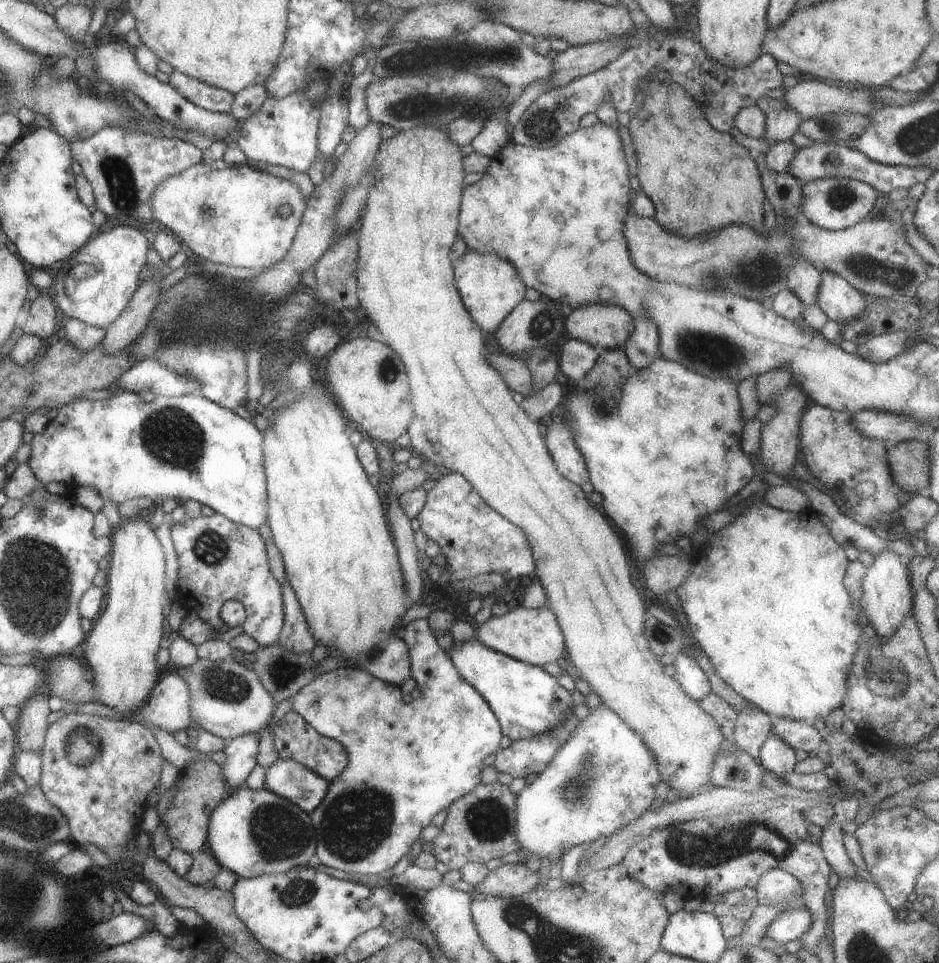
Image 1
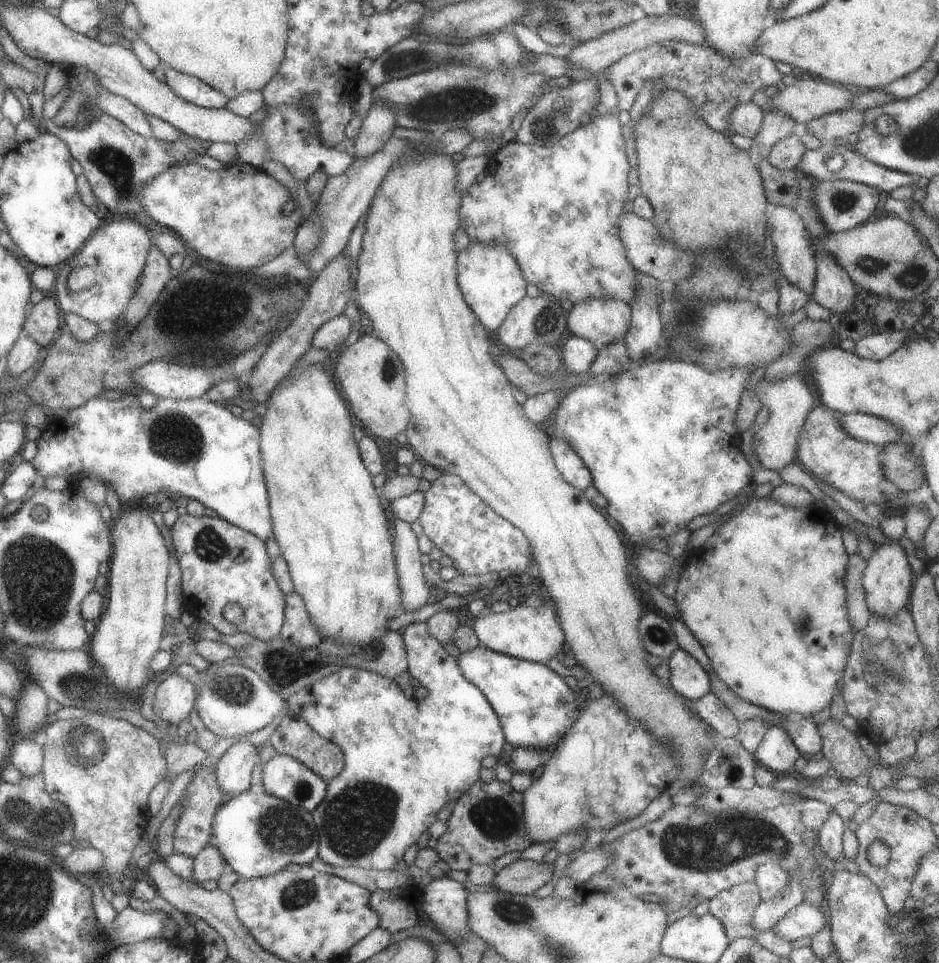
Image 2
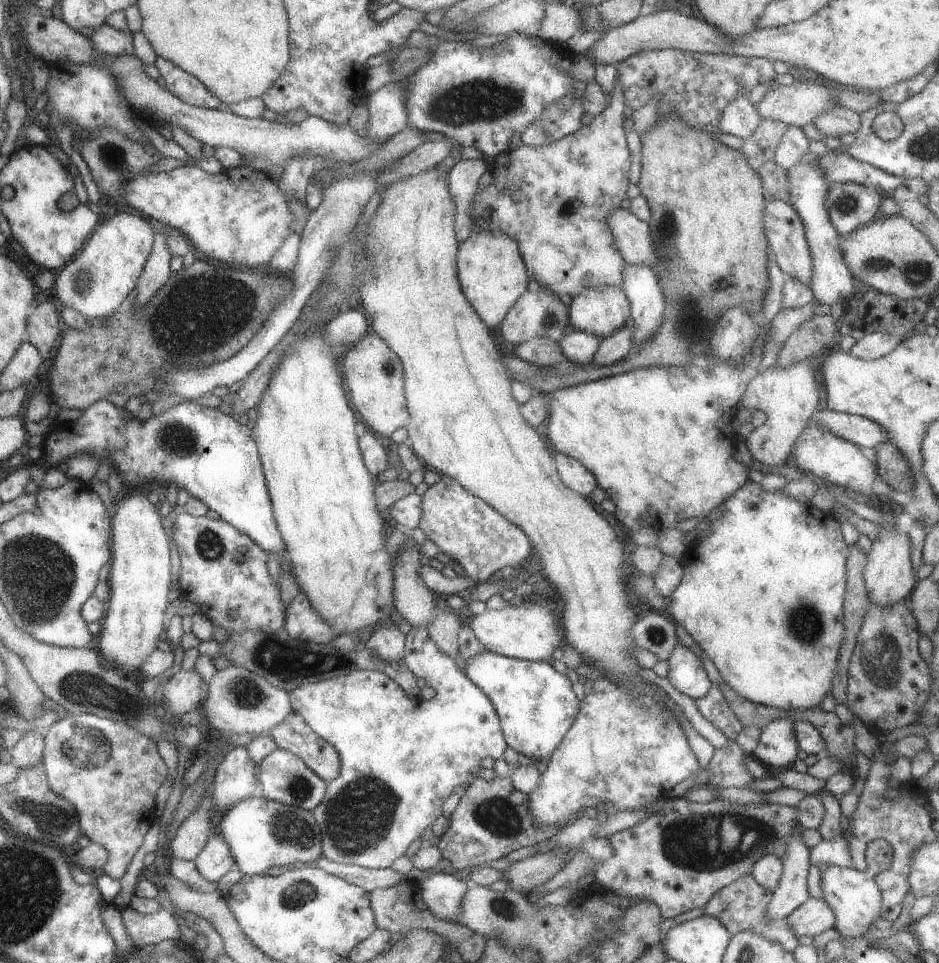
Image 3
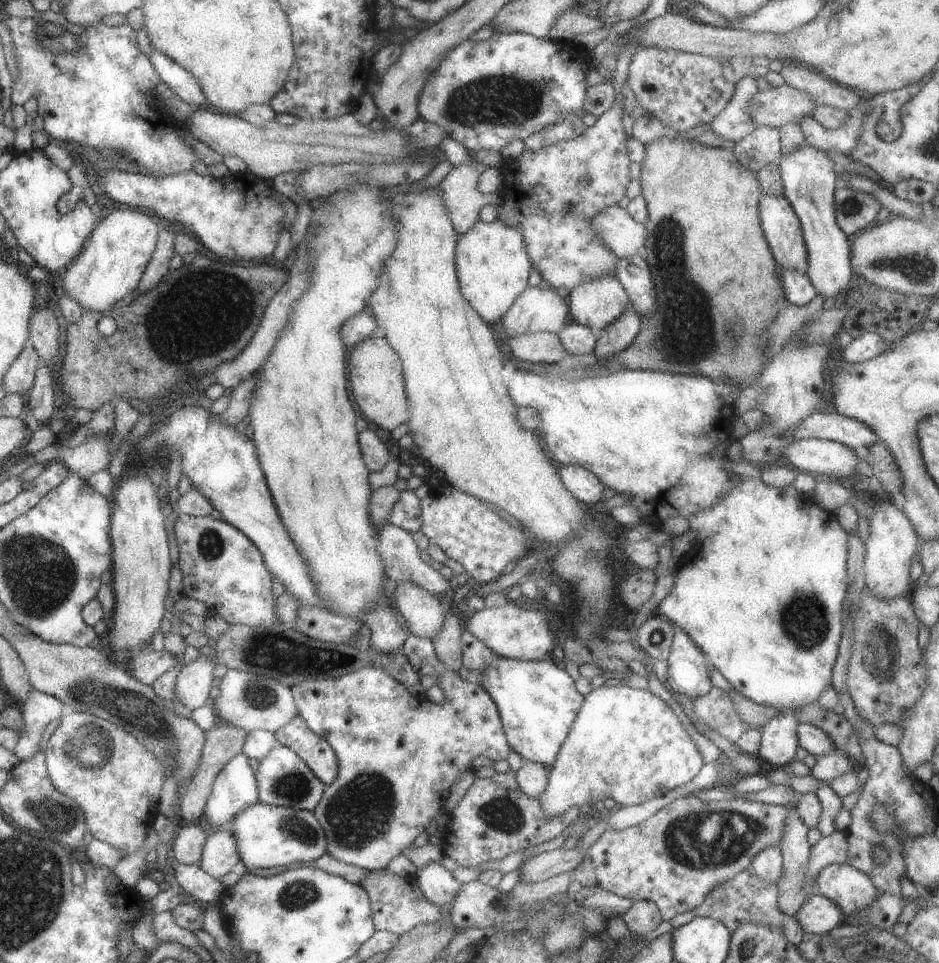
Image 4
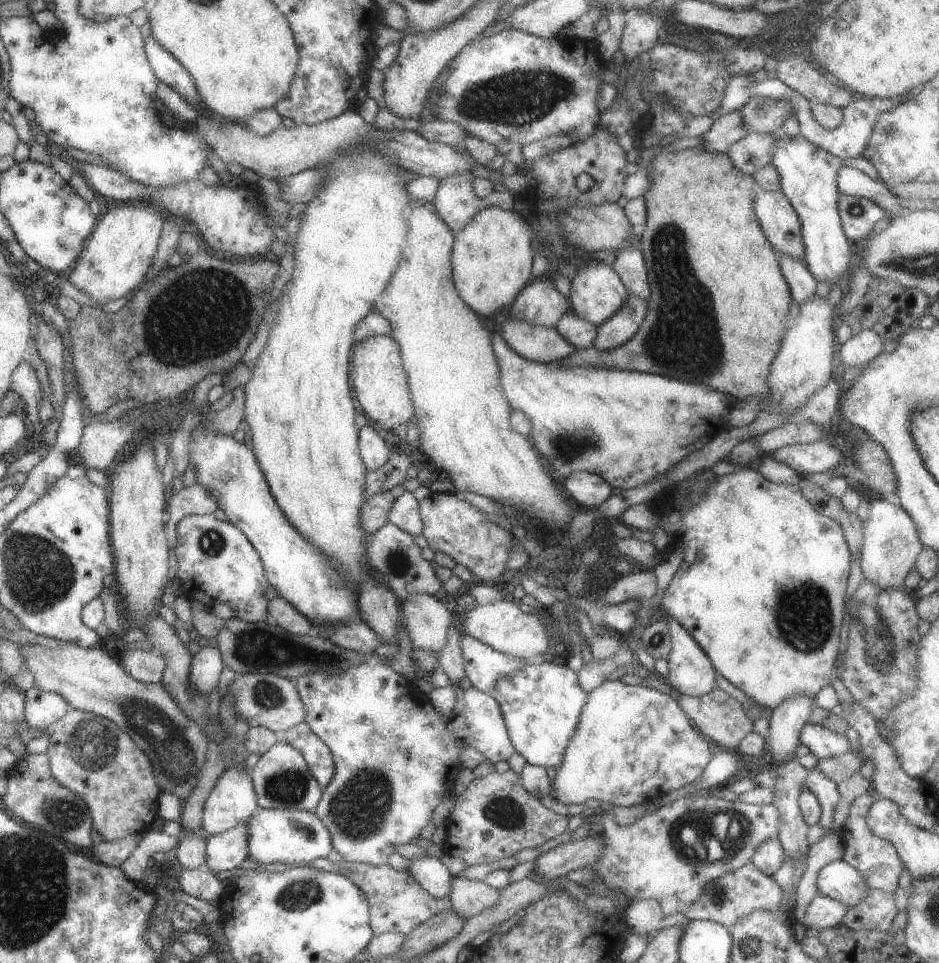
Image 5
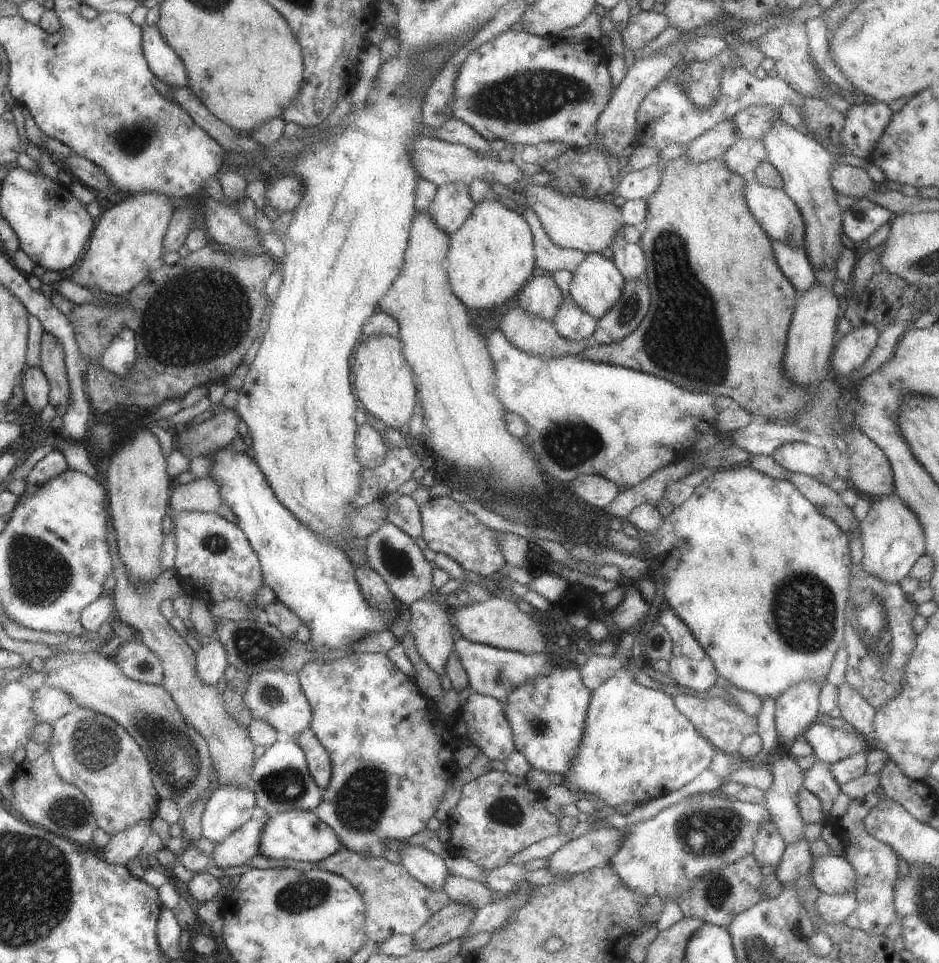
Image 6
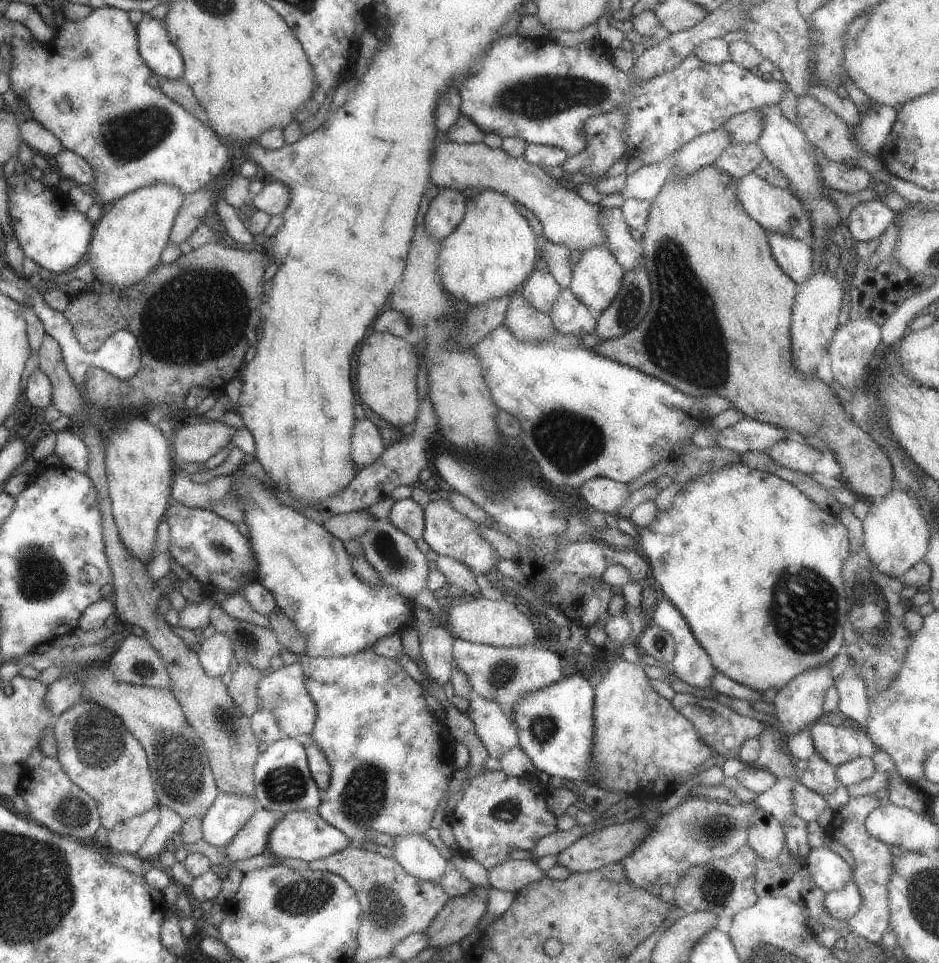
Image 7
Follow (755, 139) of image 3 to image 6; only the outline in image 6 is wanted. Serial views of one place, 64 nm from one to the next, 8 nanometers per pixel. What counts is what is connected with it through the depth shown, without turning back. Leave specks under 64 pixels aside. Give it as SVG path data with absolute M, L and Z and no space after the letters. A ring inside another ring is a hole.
M736 139L729 146L719 160L723 162L723 166L733 174L747 174L754 172L755 168L765 159L765 150L761 146L761 140Z

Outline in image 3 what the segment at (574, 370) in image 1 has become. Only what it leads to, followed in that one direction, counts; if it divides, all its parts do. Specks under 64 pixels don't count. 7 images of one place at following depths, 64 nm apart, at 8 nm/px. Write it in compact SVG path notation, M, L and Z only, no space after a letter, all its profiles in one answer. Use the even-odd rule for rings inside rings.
M570 329L558 341L562 355L569 363L589 363L600 342L596 336Z

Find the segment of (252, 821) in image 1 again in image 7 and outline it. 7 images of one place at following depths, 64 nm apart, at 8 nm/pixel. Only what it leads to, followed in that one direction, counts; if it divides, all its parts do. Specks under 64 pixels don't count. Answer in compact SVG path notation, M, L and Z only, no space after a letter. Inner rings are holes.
M315 810L293 811L287 813L279 820L279 824L275 824L275 828L271 828L269 836L267 836L267 852L270 852L278 859L297 859L311 863L315 860L326 858L328 855L335 854L352 846L354 843L337 828L333 828L321 820Z

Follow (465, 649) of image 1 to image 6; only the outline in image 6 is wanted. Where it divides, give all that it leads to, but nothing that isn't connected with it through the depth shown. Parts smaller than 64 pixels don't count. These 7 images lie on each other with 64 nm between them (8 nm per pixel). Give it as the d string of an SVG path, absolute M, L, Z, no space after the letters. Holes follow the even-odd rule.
M578 667L551 668L551 672L511 688L502 708L511 728L515 750L525 756L533 769L565 776L585 728L589 700L591 690L581 682Z

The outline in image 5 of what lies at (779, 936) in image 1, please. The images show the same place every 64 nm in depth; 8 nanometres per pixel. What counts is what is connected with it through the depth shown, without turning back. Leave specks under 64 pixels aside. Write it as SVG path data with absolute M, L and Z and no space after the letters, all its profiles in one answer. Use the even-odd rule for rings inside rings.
M818 894L805 908L805 926L816 932L823 928L834 928L842 923L847 910L847 904Z

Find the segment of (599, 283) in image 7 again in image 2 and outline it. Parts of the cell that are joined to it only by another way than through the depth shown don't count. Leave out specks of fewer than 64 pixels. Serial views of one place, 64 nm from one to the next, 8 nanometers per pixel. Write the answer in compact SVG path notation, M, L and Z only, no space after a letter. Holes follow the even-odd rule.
M583 296L566 305L567 330L598 345L619 340L627 333L630 305L613 296Z

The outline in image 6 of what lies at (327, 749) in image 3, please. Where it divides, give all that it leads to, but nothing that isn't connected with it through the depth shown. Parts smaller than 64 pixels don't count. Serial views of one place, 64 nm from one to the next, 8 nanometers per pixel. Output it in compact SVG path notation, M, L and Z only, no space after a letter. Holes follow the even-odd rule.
M307 727L301 733L293 736L293 741L299 744L305 758L305 763L312 777L313 783L323 790L327 787L331 777L331 766L327 752L314 738L312 731Z

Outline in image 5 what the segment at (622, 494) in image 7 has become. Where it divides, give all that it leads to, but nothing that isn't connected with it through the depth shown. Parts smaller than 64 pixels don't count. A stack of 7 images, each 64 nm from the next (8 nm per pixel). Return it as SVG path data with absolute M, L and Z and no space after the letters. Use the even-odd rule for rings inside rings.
M573 472L565 478L563 488L569 492L580 505L592 508L601 506L612 495L613 486L607 484L601 476L587 472Z

